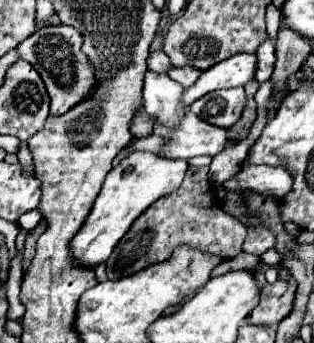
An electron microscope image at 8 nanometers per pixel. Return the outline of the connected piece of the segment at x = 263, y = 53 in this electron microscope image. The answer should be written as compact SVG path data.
M265 39L259 49L255 51L257 55L257 71L255 71L255 79L259 83L267 81L273 73L273 65L275 65L275 45L271 39Z

